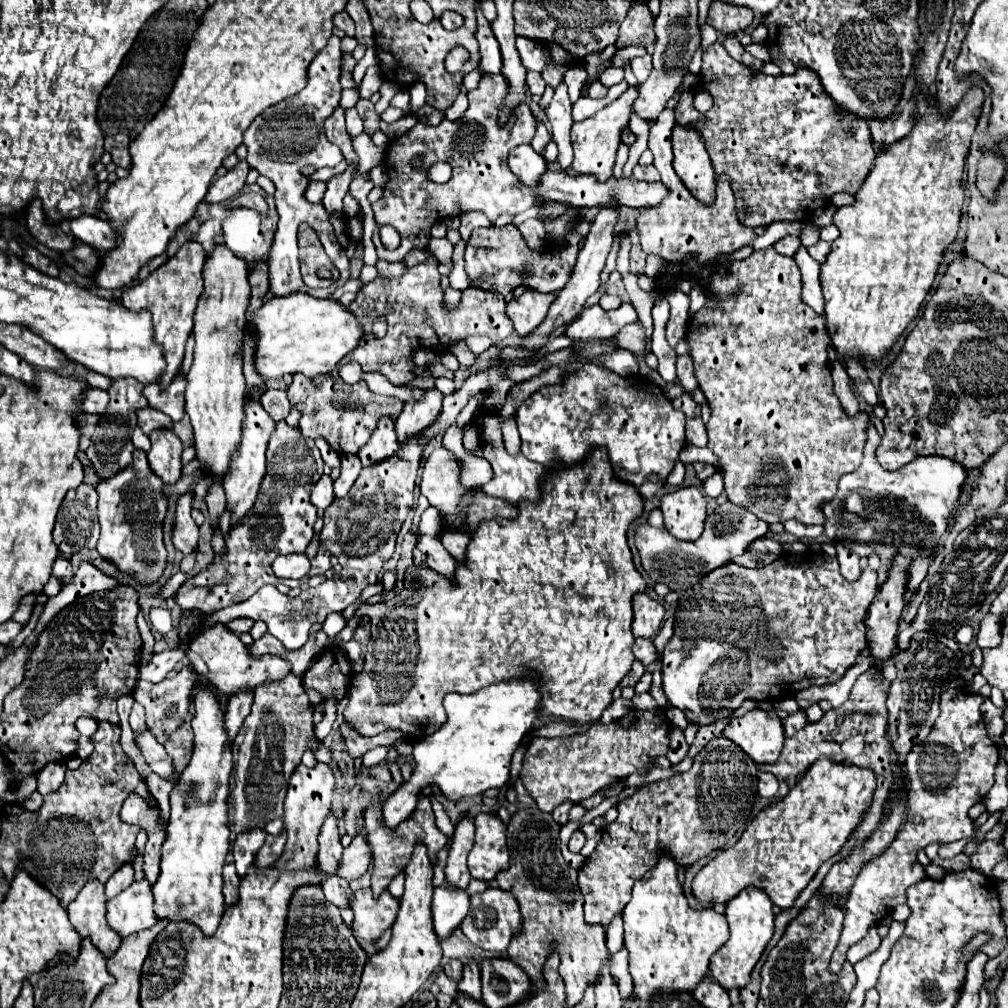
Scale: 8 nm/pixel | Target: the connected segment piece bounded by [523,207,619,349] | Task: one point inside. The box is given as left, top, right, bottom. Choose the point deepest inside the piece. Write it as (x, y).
(585, 279)

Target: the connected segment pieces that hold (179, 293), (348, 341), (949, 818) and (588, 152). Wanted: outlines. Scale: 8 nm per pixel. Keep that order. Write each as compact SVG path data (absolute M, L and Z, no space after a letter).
M187 241L179 247L179 251L167 259L159 269L155 269L145 281L141 281L135 287L123 289L121 305L133 311L149 309L153 313L153 325L157 343L163 347L163 355L167 359L167 371L163 373L159 387L165 389L177 375L183 359L183 349L187 343L187 337L193 329L193 317L197 309L199 295L203 291L203 279L201 279L201 267L205 263L205 251L197 241Z
M307 293L269 299L257 309L245 331L255 335L253 367L263 379L277 379L293 373L303 373L305 377L325 375L349 355L363 337L363 329L345 307L337 301L317 299Z
M961 687L941 693L941 715L937 717L929 737L909 751L905 761L909 777L907 819L891 845L861 867L861 873L851 887L845 903L843 931L829 965L833 973L841 971L847 949L865 937L865 929L879 923L897 905L906 904L907 887L925 877L925 869L917 861L919 849L925 849L933 841L949 843L957 839L971 839L975 835L973 821L969 819L967 811L975 803L983 801L993 787L993 767L999 759L997 745L987 737L985 731L985 721L981 715L983 701L983 695L967 693Z
M629 87L617 101L607 105L605 109L597 111L595 115L587 117L581 123L573 123L571 127L571 145L573 145L573 163L571 169L577 175L595 175L605 181L605 177L611 177L611 167L615 161L617 145L621 143L621 129L629 123L629 111L633 101L637 99L637 89Z

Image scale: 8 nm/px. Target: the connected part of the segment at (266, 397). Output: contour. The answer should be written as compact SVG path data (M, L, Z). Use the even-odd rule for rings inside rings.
M267 389L261 397L261 405L265 407L265 411L273 417L273 421L283 421L287 419L289 411L291 411L291 403L287 399L287 391L273 391Z

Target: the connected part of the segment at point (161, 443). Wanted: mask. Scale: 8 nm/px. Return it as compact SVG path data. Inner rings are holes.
M155 429L151 435L151 449L147 453L153 473L157 473L163 483L175 483L181 475L181 451L183 443L173 433L173 429Z

